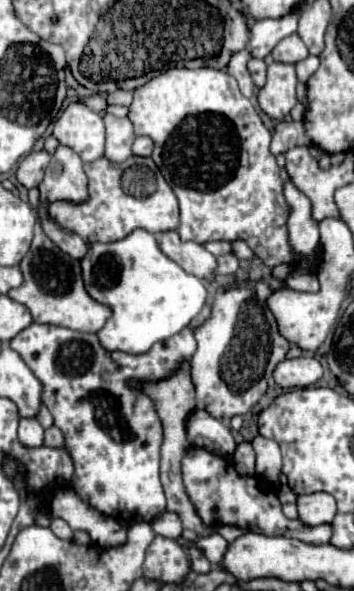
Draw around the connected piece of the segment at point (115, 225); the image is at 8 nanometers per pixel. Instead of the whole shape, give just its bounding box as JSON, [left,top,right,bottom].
[47,156,179,244]

